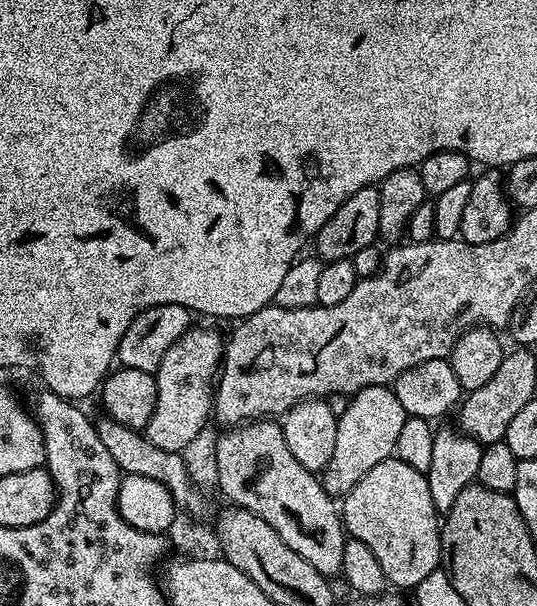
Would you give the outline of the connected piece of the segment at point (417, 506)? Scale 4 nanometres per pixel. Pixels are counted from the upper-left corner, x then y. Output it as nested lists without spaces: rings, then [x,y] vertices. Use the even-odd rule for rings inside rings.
[[[396,456],[383,460],[379,464],[375,464],[375,468],[371,468],[371,472],[367,472],[367,476],[363,476],[363,480],[359,480],[359,484],[355,484],[355,488],[351,488],[351,492],[344,495],[343,501],[339,506],[339,513],[348,537],[359,540],[363,544],[367,544],[367,548],[371,548],[372,554],[375,555],[375,560],[379,560],[379,564],[383,568],[386,583],[393,585],[394,582],[397,586],[409,586],[409,588],[415,588],[423,580],[427,580],[427,576],[431,576],[433,570],[438,569],[438,567],[442,565],[441,522],[439,521],[439,512],[431,500],[431,488],[429,487],[428,477],[426,477],[422,471],[411,468],[411,464],[403,464],[403,460],[399,460]]]

